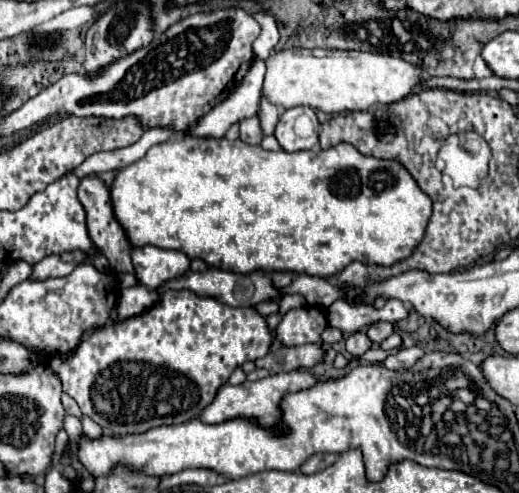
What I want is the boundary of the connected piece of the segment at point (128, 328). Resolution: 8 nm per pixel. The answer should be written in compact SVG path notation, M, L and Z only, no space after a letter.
M167 289L161 295L161 301L155 303L149 313L141 313L137 317L129 317L129 319L123 319L119 323L105 325L103 329L93 331L85 341L81 341L81 345L69 357L53 357L49 361L49 367L57 375L61 373L63 391L69 397L73 397L77 401L77 405L81 407L83 415L87 415L95 423L99 423L103 427L103 431L117 433L117 435L145 433L145 429L153 429L157 425L179 425L179 423L185 423L185 421L199 419L201 411L213 403L213 397L217 395L217 389L221 389L221 385L225 385L229 381L231 373L249 359L255 361L259 357L265 357L271 351L271 343L273 343L273 333L271 333L271 329L267 325L267 319L255 307L229 307L229 305L221 305L221 301L217 301L215 297L197 297L195 293L189 293L189 289L183 289L183 291Z

